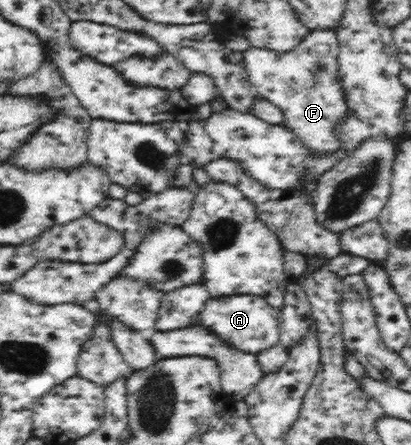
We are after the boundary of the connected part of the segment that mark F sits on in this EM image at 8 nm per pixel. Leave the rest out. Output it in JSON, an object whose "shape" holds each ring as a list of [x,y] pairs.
{"shape":[[[335,29],[310,30],[289,52],[278,53],[250,46],[242,53],[255,98],[267,99],[277,105],[285,117],[283,126],[291,129],[311,151],[341,154],[342,144],[336,133],[336,124],[348,118],[348,106],[339,82]]]}

